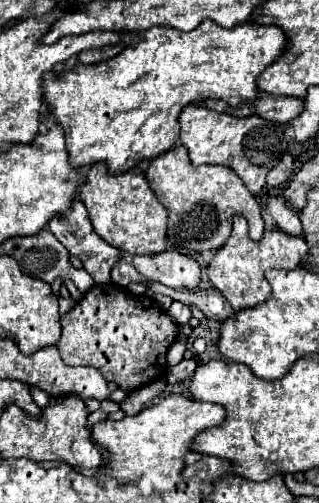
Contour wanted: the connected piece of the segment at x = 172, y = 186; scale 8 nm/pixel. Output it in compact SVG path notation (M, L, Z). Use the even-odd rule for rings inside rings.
M173 146L149 162L145 176L159 202L167 208L167 240L173 248L183 252L219 250L219 246L223 246L231 234L235 214L245 216L251 240L259 240L263 236L265 222L261 218L259 202L243 186L241 178L233 174L233 170L227 170L225 166L193 168L187 158L187 150L183 146Z

